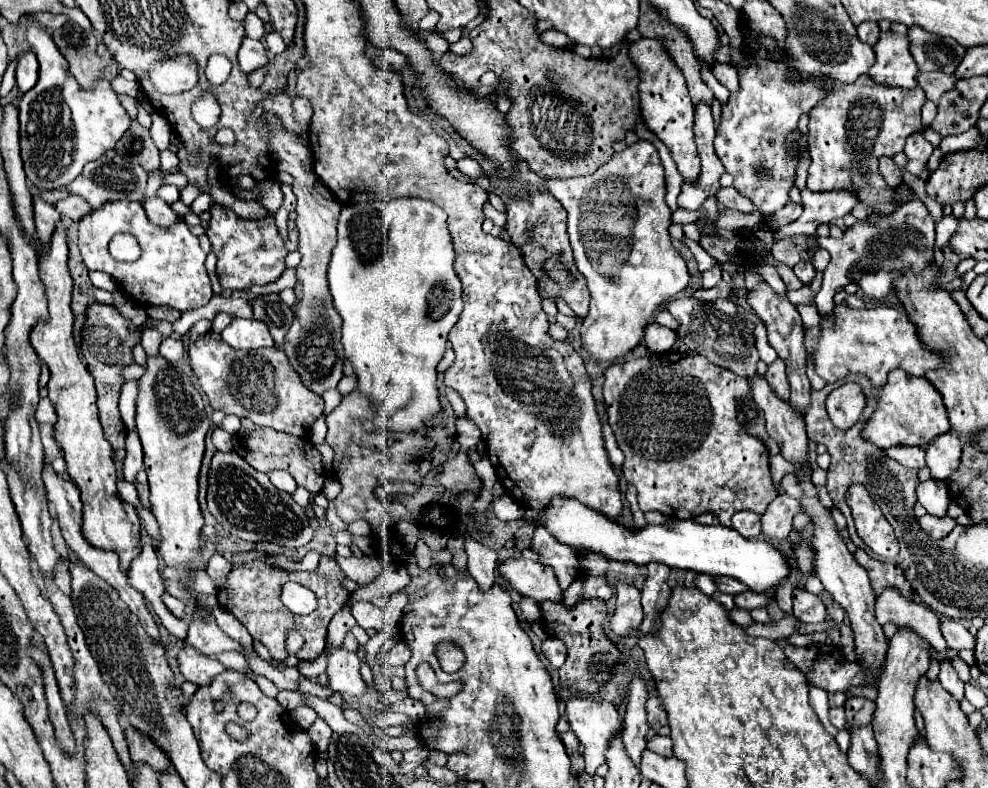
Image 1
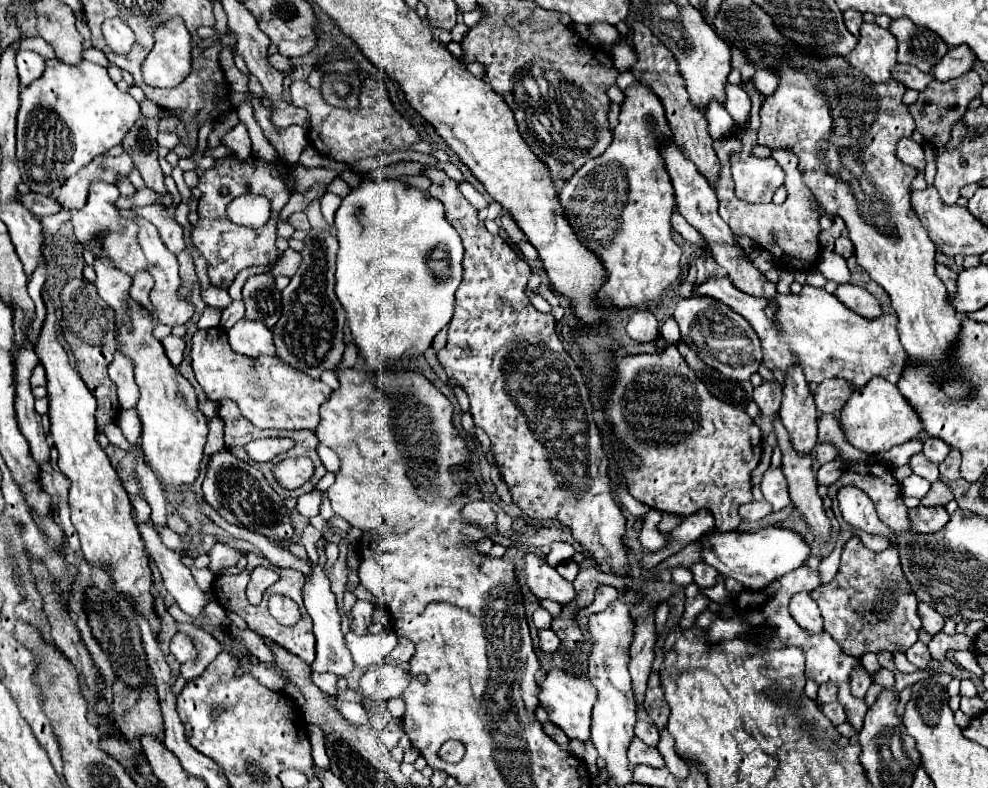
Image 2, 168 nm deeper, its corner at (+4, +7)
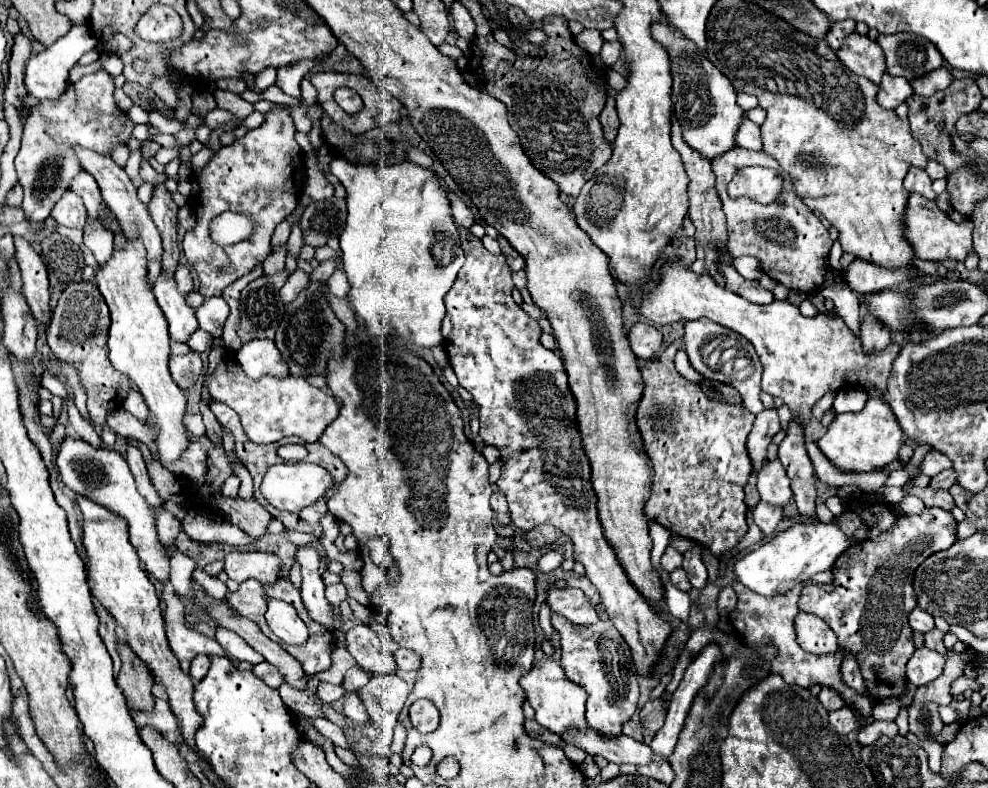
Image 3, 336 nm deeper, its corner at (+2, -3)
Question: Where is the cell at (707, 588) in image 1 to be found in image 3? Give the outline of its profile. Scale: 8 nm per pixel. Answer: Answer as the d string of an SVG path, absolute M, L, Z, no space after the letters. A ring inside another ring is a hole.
M676 568L676 570L672 570L670 572L670 582L678 588L678 590L682 590L682 592L688 592L692 586L690 586L690 582L688 582L688 576L686 576L686 572L682 570L682 568Z

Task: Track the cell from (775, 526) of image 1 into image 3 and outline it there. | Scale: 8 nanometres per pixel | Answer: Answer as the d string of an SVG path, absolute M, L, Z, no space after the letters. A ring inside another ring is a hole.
M778 458L768 460L758 472L758 492L762 500L768 504L786 506L790 502L792 498L790 478L786 476L786 470Z

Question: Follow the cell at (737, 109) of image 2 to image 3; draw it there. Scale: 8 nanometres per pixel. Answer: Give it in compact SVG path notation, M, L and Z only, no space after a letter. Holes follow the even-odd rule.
M744 118L744 124L740 126L740 130L736 134L736 142L738 142L740 148L748 148L748 150L758 150L760 152L762 150L760 128L754 122Z

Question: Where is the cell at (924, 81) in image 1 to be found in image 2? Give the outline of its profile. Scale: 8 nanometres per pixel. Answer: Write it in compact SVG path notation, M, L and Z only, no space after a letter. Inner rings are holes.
M902 64L894 66L894 78L904 82L908 88L914 88L914 90L920 90L920 92L922 92L922 88L926 88L926 84L930 84L934 80L934 76L920 72L914 66L902 66Z

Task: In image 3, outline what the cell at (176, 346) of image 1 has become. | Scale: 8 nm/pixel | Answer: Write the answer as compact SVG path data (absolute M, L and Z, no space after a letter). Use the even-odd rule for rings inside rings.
M184 354L184 356L170 356L170 374L174 382L182 388L188 390L190 386L196 384L196 380L202 374L202 360L200 354Z

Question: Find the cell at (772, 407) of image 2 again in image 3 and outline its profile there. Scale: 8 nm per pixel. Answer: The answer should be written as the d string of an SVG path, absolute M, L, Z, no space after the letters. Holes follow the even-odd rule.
M776 408L760 412L756 416L754 428L748 436L748 456L752 458L752 472L754 474L762 468L762 464L766 460L766 448L772 442L776 432L780 432L780 420L776 414Z

